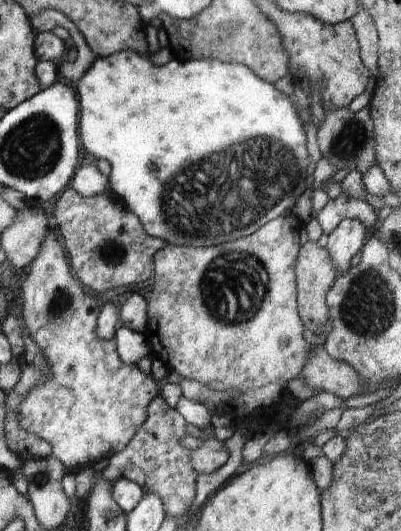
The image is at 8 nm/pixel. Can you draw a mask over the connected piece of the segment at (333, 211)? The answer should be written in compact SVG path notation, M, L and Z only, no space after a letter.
M340 192L335 199L330 198L323 209L314 214L323 233L329 234L336 229L344 218L352 218L367 227L369 236L373 235L379 225L375 209L364 198L353 198Z

